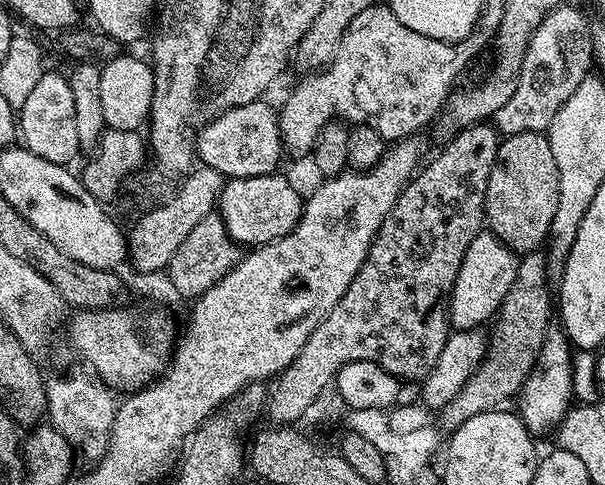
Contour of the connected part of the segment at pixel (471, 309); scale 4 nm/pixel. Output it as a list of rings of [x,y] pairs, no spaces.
[[[482,229],[478,235],[471,237],[447,300],[450,324],[458,331],[470,331],[483,325],[481,323],[487,319],[492,320],[501,308],[507,289],[511,289],[511,281],[515,281],[518,262],[513,250],[499,241],[492,231]]]

